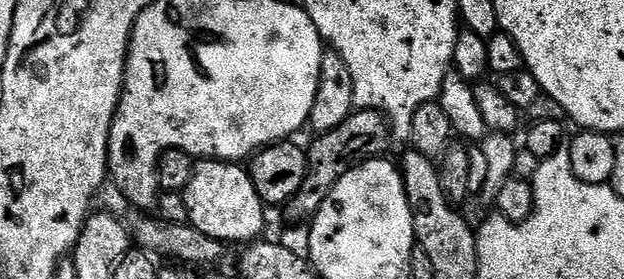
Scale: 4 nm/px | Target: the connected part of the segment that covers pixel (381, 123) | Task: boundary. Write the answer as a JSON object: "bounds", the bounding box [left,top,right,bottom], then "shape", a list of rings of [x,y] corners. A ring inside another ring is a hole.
{"bounds":[283,109,391,222],"shape":[[[374,109],[354,111],[346,121],[339,123],[335,131],[327,131],[312,138],[313,146],[308,146],[309,166],[307,175],[303,179],[303,187],[295,191],[293,198],[283,206],[283,213],[289,221],[312,222],[313,216],[323,207],[323,199],[343,179],[348,169],[353,168],[358,159],[377,159],[391,142],[391,126],[384,113],[377,113]]]}

